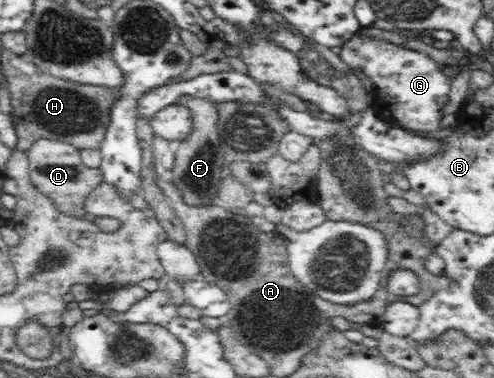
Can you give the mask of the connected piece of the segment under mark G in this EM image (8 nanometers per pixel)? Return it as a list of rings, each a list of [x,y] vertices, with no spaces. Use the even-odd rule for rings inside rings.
[[[359,32],[352,34],[341,46],[339,58],[352,72],[363,73],[375,84],[371,107],[383,122],[421,133],[442,130],[443,107],[449,99],[452,82],[444,73],[444,65],[439,65],[421,51],[403,48],[389,40],[369,38]]]

